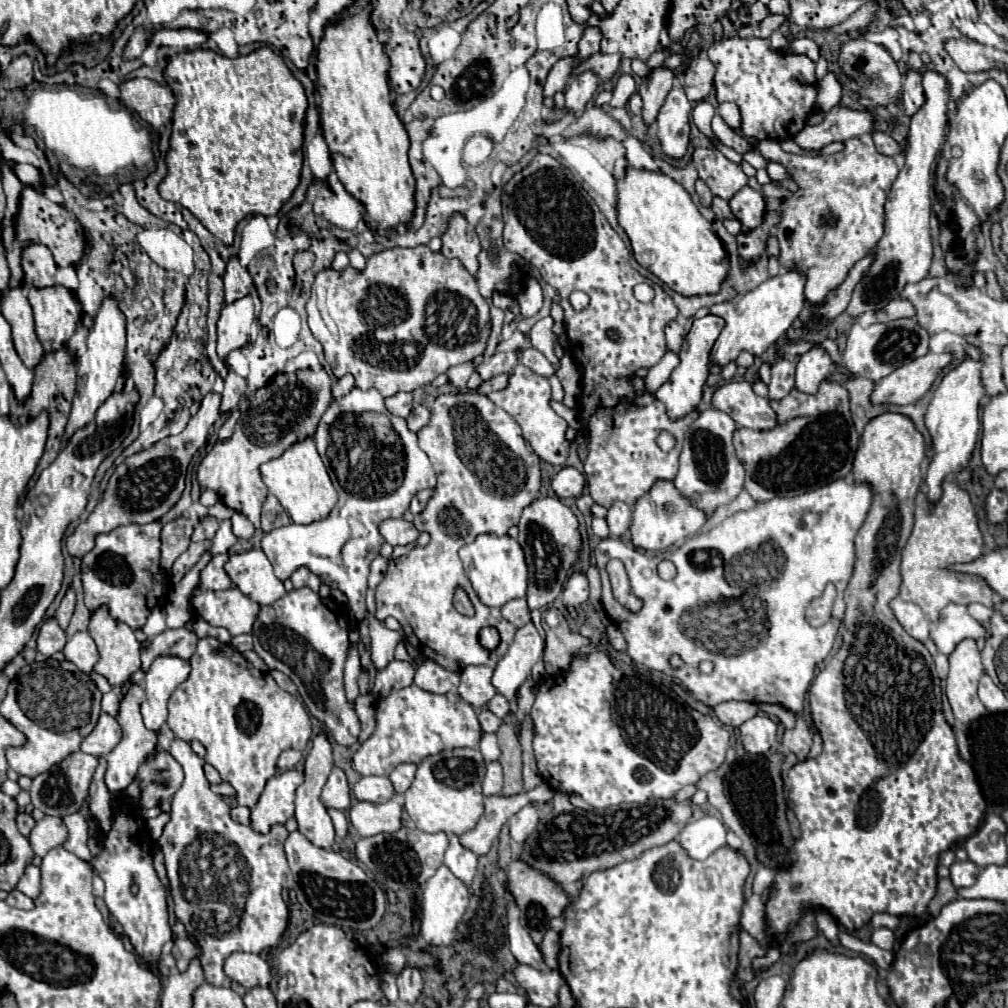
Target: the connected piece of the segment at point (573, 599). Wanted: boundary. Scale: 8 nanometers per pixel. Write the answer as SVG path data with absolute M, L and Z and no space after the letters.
M574 570L572 576L564 584L562 596L564 596L564 604L568 606L570 614L576 616L576 608L588 600L588 578L586 578L586 574L580 570Z

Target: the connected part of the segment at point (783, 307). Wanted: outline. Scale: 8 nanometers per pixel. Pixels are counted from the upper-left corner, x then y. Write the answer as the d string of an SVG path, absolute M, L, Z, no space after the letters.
M782 270L778 276L768 278L766 282L762 282L762 286L742 294L740 298L714 304L710 312L722 316L726 320L726 326L712 348L712 362L724 366L730 360L736 360L736 356L742 350L760 356L770 346L774 346L786 334L786 330L798 320L800 312L808 304L804 296L804 284L806 284L806 276L802 272Z

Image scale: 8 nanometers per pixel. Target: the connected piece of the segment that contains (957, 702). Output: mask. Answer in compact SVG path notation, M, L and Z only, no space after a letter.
M962 640L948 660L950 672L946 678L946 696L956 720L968 724L984 714L984 706L976 694L978 678L984 672L976 640Z

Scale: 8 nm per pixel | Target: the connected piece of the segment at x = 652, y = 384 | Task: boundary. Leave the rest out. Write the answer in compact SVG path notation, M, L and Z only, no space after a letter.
M666 352L664 354L664 358L654 366L654 368L650 368L650 372L648 372L648 376L646 376L646 388L654 394L656 390L658 390L658 386L662 384L662 382L666 382L666 378L670 378L670 374L672 374L672 370L678 366L678 354L672 354L672 352Z

